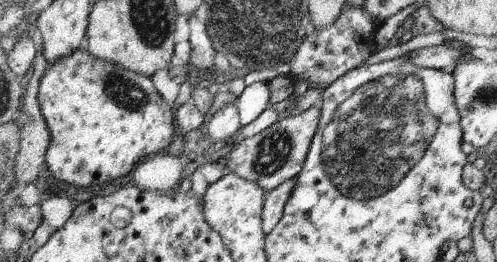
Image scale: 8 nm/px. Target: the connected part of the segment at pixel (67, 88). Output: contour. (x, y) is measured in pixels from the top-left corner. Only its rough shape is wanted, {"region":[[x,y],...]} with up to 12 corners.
{"region":[[86,48],[49,68],[47,166],[127,177],[174,136],[155,80]]}

